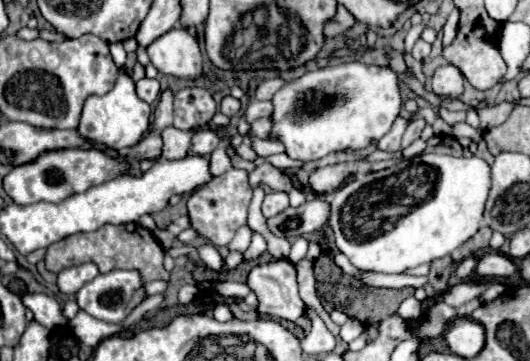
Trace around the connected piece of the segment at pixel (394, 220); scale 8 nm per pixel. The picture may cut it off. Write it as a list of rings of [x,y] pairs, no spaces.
[[[420,153],[412,159],[402,159],[394,167],[360,175],[344,187],[336,189],[330,203],[330,227],[336,247],[362,271],[402,273],[422,263],[450,255],[466,243],[482,225],[484,203],[490,191],[490,167],[480,157],[452,157],[436,153]]]

